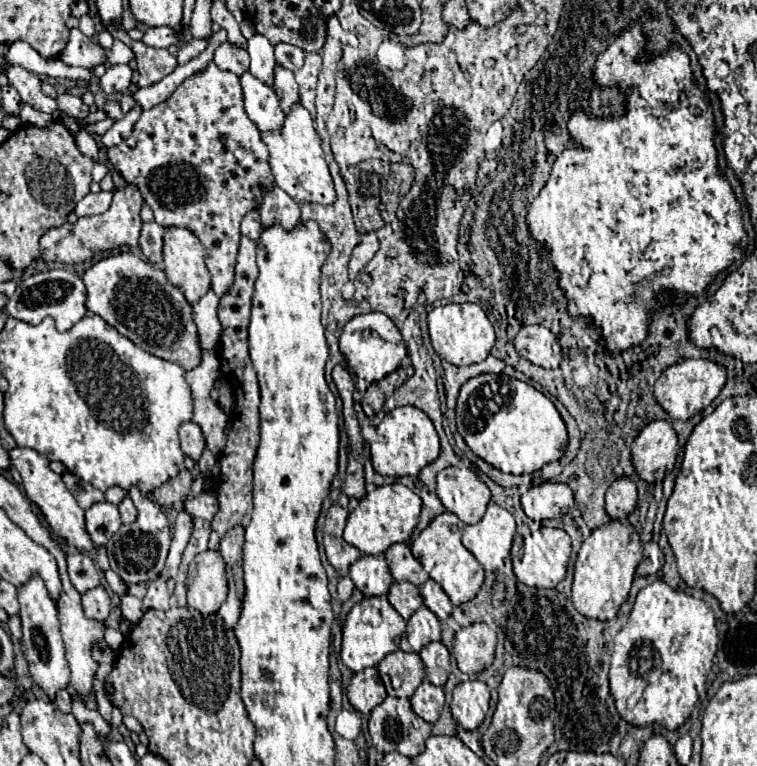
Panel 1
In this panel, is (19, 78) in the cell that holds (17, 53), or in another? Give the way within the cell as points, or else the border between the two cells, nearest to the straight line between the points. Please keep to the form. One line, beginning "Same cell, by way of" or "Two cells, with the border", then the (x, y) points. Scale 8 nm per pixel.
Two cells, with the border (6, 66), (19, 66), (28, 70), (28, 72), (32, 72), (32, 74), (37, 74), (39, 77), (43, 78)

